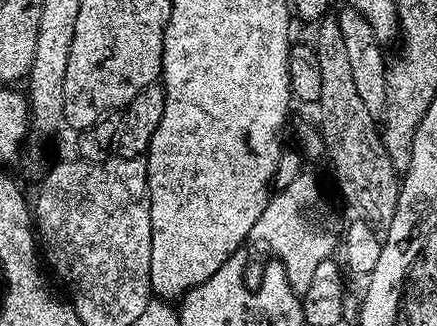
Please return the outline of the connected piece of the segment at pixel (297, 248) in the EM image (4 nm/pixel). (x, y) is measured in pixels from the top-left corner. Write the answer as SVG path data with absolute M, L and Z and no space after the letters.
M300 174L290 184L280 187L267 201L261 218L255 223L254 235L259 235L271 247L276 261L287 271L295 291L302 292L309 286L320 262L332 259L331 252L341 240L341 224L335 221L335 212L315 176Z

